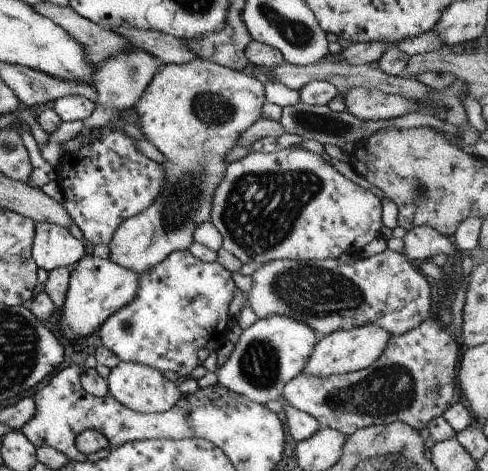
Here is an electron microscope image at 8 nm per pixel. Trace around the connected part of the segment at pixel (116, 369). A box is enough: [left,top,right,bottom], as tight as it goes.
[106,362,182,413]

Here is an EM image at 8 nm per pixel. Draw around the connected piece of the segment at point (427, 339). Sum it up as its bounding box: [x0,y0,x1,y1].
[281,318,458,437]

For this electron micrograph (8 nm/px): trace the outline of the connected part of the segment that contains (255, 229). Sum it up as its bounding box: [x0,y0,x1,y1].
[209,146,383,264]

